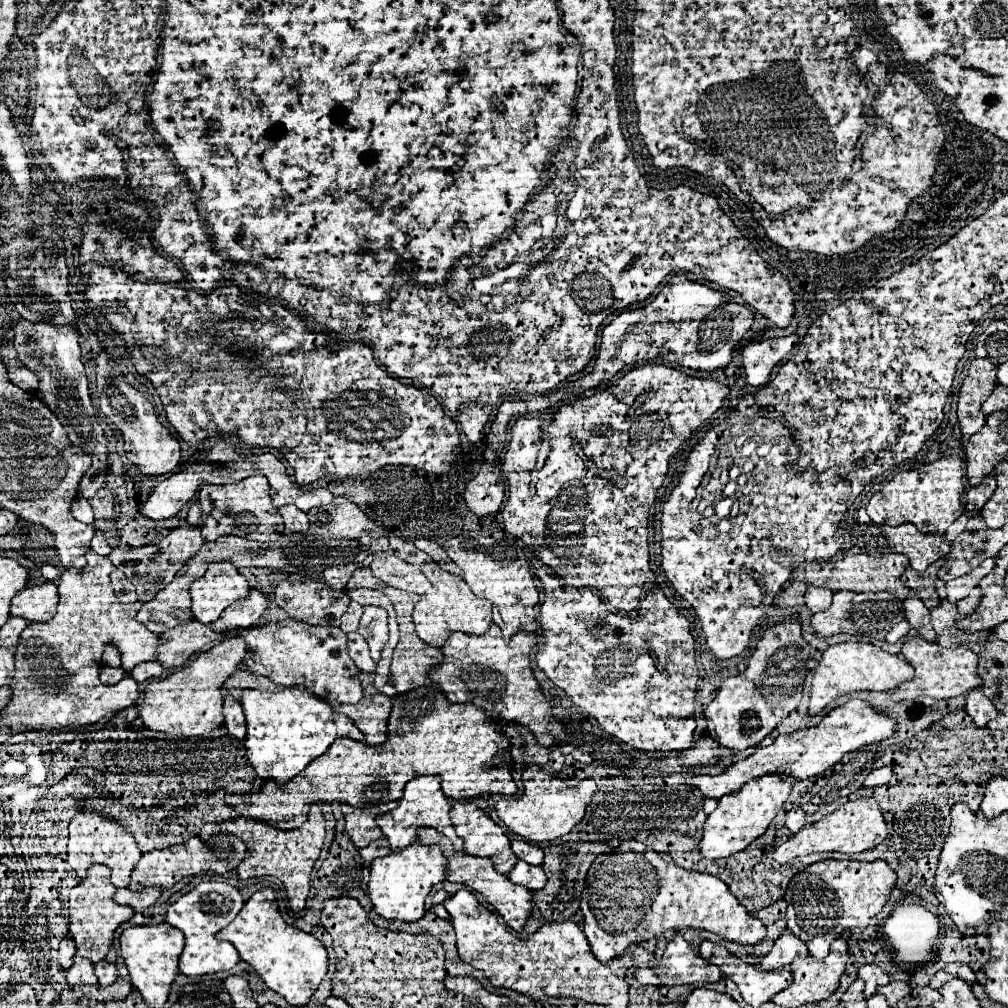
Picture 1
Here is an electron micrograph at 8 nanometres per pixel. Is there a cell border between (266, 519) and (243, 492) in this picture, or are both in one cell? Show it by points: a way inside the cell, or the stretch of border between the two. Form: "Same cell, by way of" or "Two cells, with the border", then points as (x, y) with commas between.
Same cell, by way of (258, 510)

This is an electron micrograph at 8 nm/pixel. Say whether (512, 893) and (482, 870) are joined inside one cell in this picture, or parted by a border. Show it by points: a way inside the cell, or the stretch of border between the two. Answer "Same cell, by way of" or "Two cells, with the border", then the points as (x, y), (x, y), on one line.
Same cell, by way of (490, 876)

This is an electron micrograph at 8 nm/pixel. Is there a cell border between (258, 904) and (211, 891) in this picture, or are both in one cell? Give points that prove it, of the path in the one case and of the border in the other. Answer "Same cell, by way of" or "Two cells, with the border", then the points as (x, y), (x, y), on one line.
Two cells, with the border (241, 959), (231, 942), (218, 940), (215, 935), (236, 918), (245, 902)

